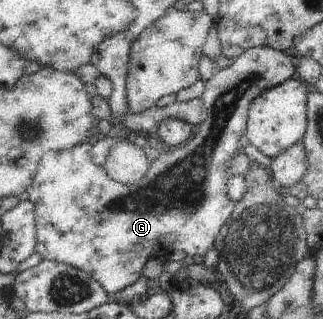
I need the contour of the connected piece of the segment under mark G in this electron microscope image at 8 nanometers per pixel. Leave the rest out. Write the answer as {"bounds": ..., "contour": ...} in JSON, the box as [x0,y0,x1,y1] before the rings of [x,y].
{"bounds":[25,47,297,296],"contour":[[[255,47],[247,49],[234,63],[226,68],[219,70],[211,80],[206,81],[206,89],[200,96],[207,109],[207,118],[205,122],[202,122],[195,131],[195,135],[189,144],[185,144],[181,147],[175,147],[172,151],[161,147],[161,154],[150,166],[149,172],[145,178],[142,178],[138,183],[126,185],[116,180],[113,180],[109,173],[104,169],[102,164],[97,164],[93,160],[92,151],[95,150],[96,144],[93,141],[81,143],[70,149],[65,150],[49,150],[43,154],[41,162],[39,162],[39,168],[37,168],[37,174],[33,178],[33,184],[25,190],[28,193],[27,200],[34,204],[36,214],[36,227],[38,232],[38,241],[36,244],[37,253],[43,259],[49,259],[60,263],[65,263],[91,273],[108,291],[108,294],[112,296],[119,290],[125,290],[127,286],[135,284],[141,276],[143,276],[143,268],[147,264],[147,260],[153,256],[159,255],[161,258],[165,258],[169,252],[173,250],[181,250],[184,252],[188,260],[191,258],[197,258],[197,256],[205,256],[211,248],[215,248],[216,240],[219,236],[221,229],[231,220],[233,213],[236,210],[236,202],[229,196],[228,193],[228,180],[232,175],[230,168],[231,163],[235,160],[235,157],[241,150],[241,136],[246,134],[248,129],[248,110],[252,104],[252,100],[263,93],[264,90],[275,88],[288,81],[290,78],[297,76],[297,67],[293,64],[293,58],[289,54],[274,49],[273,47]]]}

